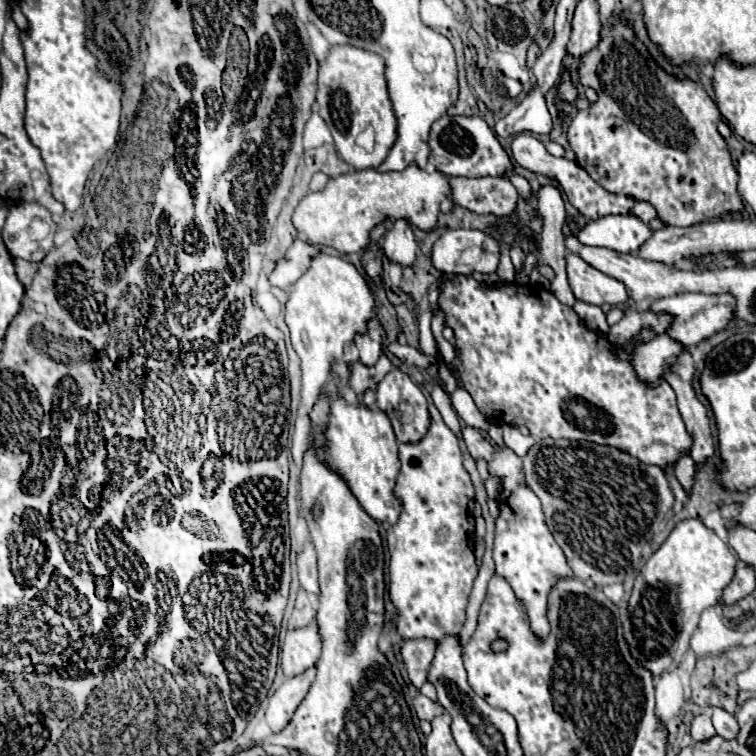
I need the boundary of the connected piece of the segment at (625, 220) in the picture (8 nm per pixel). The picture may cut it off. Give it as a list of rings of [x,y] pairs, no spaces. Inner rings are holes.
[[[634,214],[602,216],[588,220],[588,224],[576,234],[586,246],[604,246],[620,254],[634,254],[652,236],[652,228]]]

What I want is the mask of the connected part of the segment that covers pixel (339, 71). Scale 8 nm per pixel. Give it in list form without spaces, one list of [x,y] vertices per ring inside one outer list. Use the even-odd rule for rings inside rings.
[[[352,44],[332,46],[318,70],[316,102],[340,156],[356,170],[378,168],[396,140],[396,118],[386,92],[384,60],[380,60],[376,52],[364,52],[364,48],[352,48]],[[368,124],[372,124],[376,132],[376,148],[372,152],[366,152],[356,144],[356,136],[364,132]]]

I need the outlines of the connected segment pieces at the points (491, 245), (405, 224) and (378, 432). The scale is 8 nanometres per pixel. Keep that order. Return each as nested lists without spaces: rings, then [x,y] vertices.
[[[446,230],[432,246],[432,264],[442,274],[470,274],[470,272],[482,272],[492,274],[498,266],[498,240],[492,238],[486,232],[480,230]]]
[[[404,218],[396,220],[384,238],[384,254],[398,264],[404,266],[412,266],[416,260],[416,250],[418,244],[414,242],[414,232],[412,232],[412,224]]]
[[[334,396],[330,402],[328,424],[314,440],[316,456],[332,472],[336,472],[356,496],[360,506],[380,522],[394,524],[400,514],[400,502],[394,498],[392,488],[400,468],[398,440],[384,412],[376,412],[360,402],[360,406],[348,402],[342,396]]]

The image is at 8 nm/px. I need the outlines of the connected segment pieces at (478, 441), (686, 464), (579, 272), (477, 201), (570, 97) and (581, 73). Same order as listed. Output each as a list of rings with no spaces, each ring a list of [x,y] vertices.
[[[464,426],[462,436],[472,458],[488,460],[490,474],[496,474],[502,478],[502,494],[498,498],[500,516],[496,520],[496,540],[494,540],[496,574],[506,578],[514,594],[524,602],[532,632],[536,636],[546,636],[550,632],[548,618],[546,618],[548,592],[552,584],[556,582],[556,578],[572,576],[572,570],[568,568],[562,548],[556,544],[556,540],[552,538],[550,530],[544,524],[544,514],[542,514],[538,496],[524,484],[522,460],[512,452],[512,462],[494,462],[496,450],[492,450],[492,444],[484,440],[476,428]]]
[[[684,456],[676,462],[676,468],[674,468],[674,474],[680,482],[680,486],[684,488],[686,496],[692,494],[692,488],[694,488],[694,482],[696,482],[696,476],[694,476],[694,462],[690,456]]]
[[[566,252],[566,270],[568,270],[568,282],[572,286],[572,292],[582,302],[596,304],[596,306],[608,302],[616,306],[626,302],[628,298],[622,282],[588,266],[580,256],[572,252]]]
[[[480,176],[480,178],[450,178],[450,200],[456,206],[468,208],[476,214],[508,216],[514,212],[518,192],[508,178]]]
[[[564,72],[562,74],[562,82],[558,86],[558,98],[566,100],[566,102],[574,102],[576,100],[576,88],[570,82],[570,76]]]
[[[618,20],[602,24],[600,44],[580,56],[576,76],[582,86],[598,92],[598,102],[578,112],[568,126],[567,138],[580,168],[604,190],[650,202],[658,210],[658,218],[670,226],[692,226],[706,218],[742,212],[742,198],[736,190],[738,174],[732,166],[728,146],[716,130],[720,112],[714,100],[698,82],[672,76],[654,62],[644,42],[636,38],[630,22]]]

